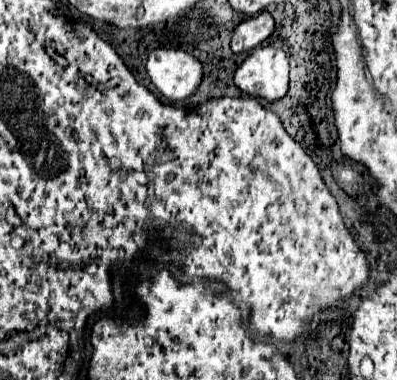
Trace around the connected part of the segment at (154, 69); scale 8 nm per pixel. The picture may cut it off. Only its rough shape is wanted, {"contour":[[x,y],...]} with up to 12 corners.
{"contour":[[153,49],[145,67],[169,101],[187,99],[203,75],[183,49]]}

